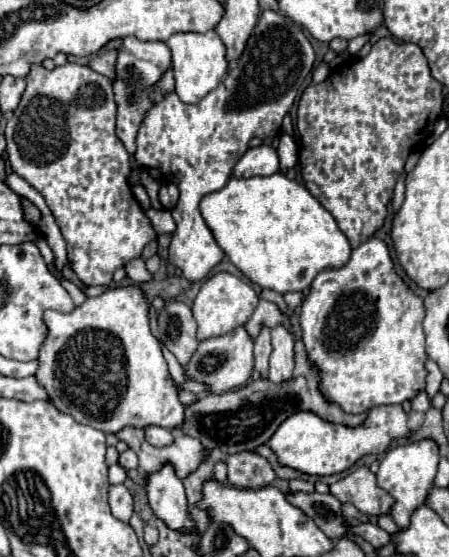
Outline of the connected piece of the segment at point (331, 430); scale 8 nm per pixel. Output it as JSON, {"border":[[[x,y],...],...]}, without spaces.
{"border":[[[381,405],[367,413],[363,425],[351,429],[347,425],[331,425],[329,421],[315,417],[315,413],[293,413],[271,435],[269,445],[277,453],[279,461],[287,467],[299,469],[307,475],[335,475],[349,469],[363,455],[381,455],[393,441],[407,439],[411,435],[407,417],[409,415],[401,405]]]}

